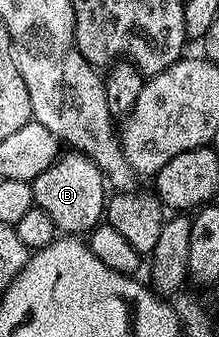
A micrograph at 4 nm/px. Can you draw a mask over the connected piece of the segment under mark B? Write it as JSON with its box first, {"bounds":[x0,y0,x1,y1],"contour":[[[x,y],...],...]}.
{"bounds":[33,150,108,234],"contour":[[[73,150],[59,155],[44,174],[40,174],[33,180],[34,202],[48,218],[52,218],[55,229],[62,234],[89,233],[98,227],[103,219],[108,203],[108,184],[102,175],[102,171],[95,164]]]}

